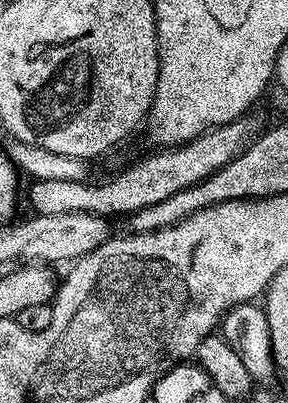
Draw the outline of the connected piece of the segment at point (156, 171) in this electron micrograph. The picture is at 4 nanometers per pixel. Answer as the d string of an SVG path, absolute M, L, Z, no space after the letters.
M251 118L234 119L231 123L201 133L196 139L183 143L180 147L154 150L153 155L137 160L132 167L125 168L120 175L113 176L108 183L36 179L30 184L32 207L30 210L37 215L93 213L104 217L112 217L113 214L129 217L135 211L165 201L165 197L173 197L173 193L181 193L181 189L197 185L202 179L209 178L217 169L221 169L229 161L238 157L243 152L243 148L256 138L260 130L258 121Z

